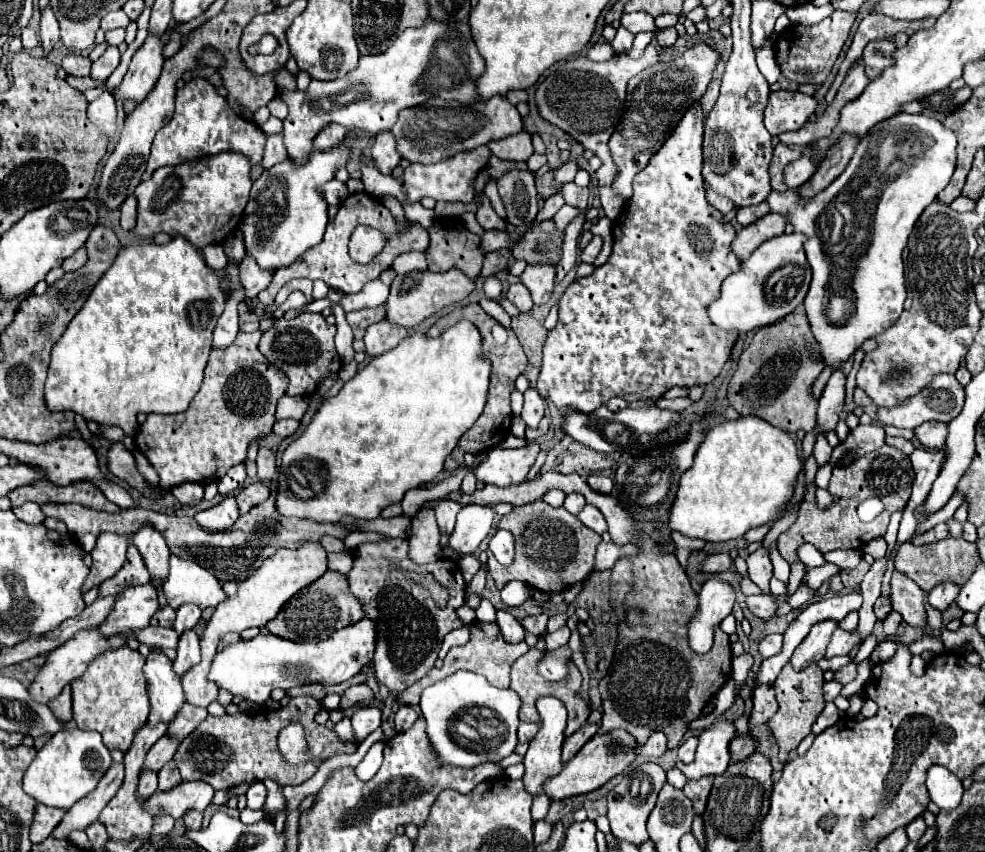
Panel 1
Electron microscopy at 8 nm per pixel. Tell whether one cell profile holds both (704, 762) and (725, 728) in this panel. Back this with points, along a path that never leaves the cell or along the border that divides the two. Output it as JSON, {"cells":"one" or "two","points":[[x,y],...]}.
{"cells":"one","points":[[716,744]]}

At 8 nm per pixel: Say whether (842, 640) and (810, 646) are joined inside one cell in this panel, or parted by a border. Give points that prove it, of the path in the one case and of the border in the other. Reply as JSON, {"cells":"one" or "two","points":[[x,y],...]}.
{"cells":"two","points":[[825,658],[828,644],[830,643],[831,637],[833,636],[833,633],[835,632],[835,629],[837,629],[838,626]]}

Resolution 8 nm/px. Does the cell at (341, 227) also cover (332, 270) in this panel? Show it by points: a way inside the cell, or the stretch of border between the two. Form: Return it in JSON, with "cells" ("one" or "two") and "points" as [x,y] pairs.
{"cells":"one","points":[[339,250]]}

